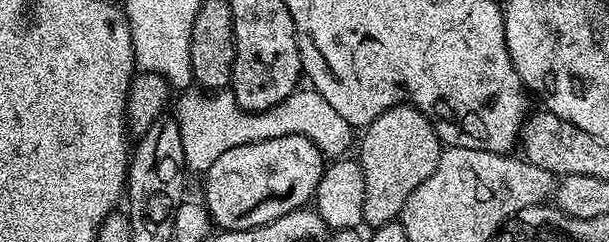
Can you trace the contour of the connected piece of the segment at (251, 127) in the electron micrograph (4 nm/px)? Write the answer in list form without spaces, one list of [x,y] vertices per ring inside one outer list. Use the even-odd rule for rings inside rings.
[[[188,88],[178,95],[174,103],[173,117],[181,128],[181,148],[185,151],[188,171],[206,172],[213,160],[220,158],[229,148],[241,144],[277,140],[277,136],[305,136],[317,144],[324,156],[343,156],[351,146],[353,127],[341,117],[325,96],[313,88],[297,88],[281,104],[262,112],[243,109],[230,89],[204,92],[199,88]]]

